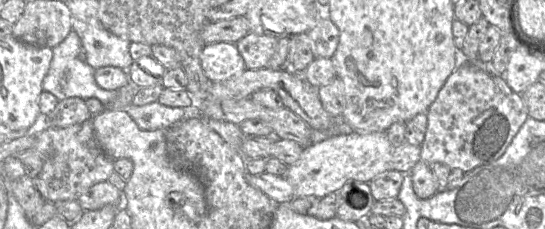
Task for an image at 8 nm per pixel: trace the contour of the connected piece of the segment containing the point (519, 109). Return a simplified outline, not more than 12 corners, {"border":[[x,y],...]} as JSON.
{"border":[[464,59],[426,114],[420,160],[465,173],[529,117],[502,75]]}

